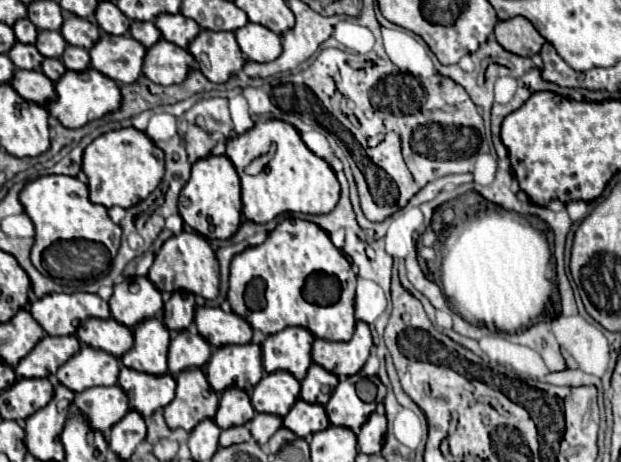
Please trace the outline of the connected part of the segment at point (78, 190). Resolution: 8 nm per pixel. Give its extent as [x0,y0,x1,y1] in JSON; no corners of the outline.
[19,175,121,267]

